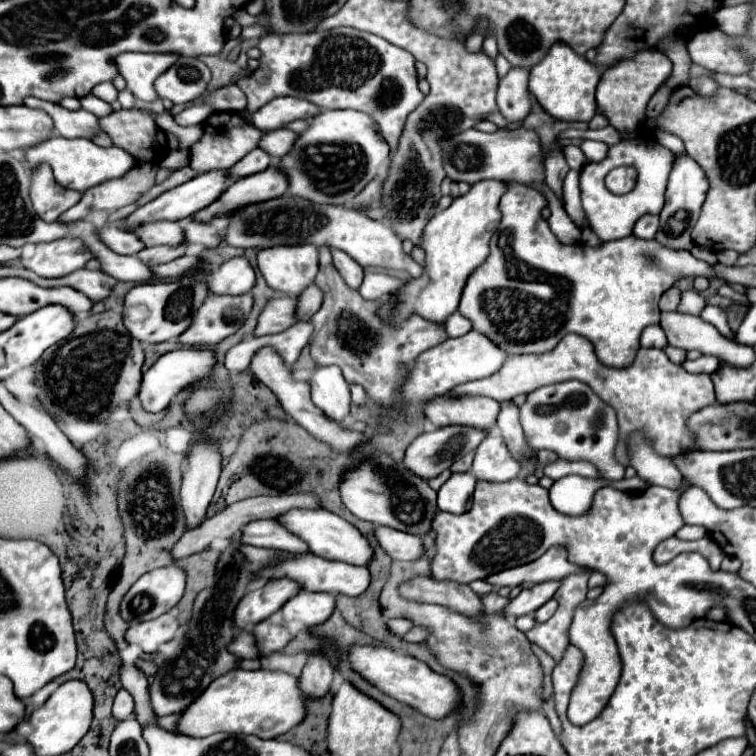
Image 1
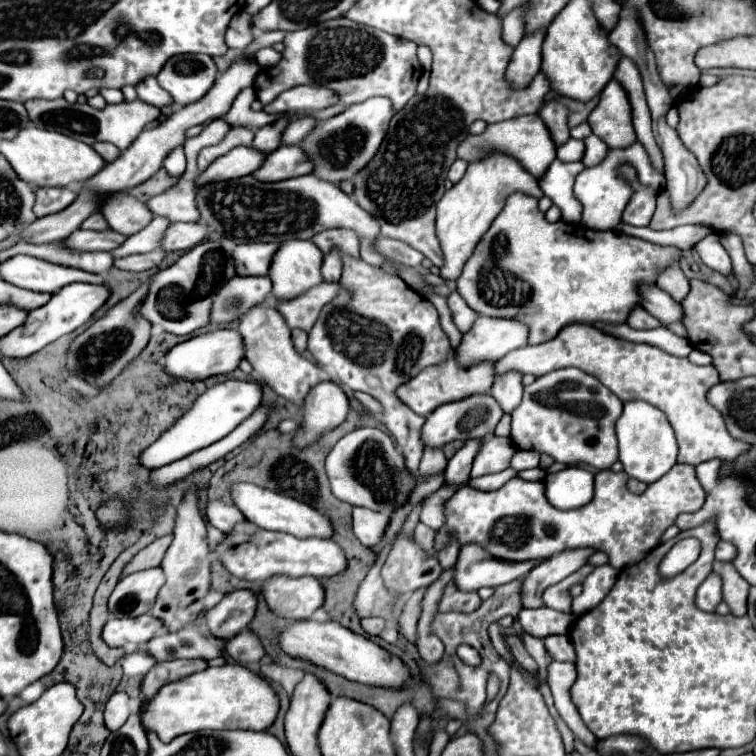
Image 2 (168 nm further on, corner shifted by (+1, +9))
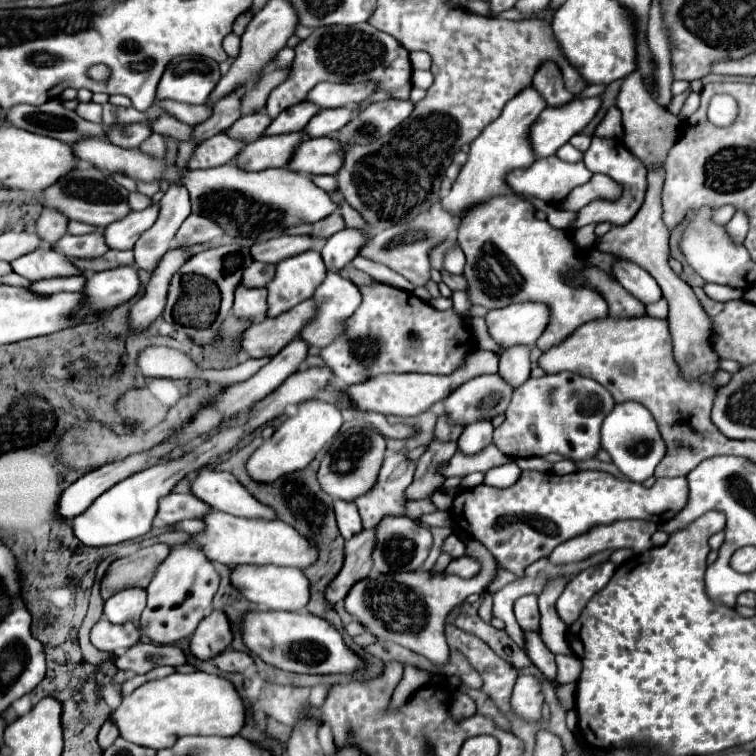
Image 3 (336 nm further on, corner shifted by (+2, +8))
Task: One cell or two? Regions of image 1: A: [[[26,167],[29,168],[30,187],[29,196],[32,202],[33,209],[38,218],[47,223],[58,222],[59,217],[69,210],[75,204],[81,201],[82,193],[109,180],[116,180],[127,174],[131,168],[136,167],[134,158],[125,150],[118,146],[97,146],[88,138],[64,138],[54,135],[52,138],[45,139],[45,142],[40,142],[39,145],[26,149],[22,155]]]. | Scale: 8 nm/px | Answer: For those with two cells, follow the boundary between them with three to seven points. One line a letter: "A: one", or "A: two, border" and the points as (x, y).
A: two, border (29, 169), (45, 162), (57, 182), (81, 193)

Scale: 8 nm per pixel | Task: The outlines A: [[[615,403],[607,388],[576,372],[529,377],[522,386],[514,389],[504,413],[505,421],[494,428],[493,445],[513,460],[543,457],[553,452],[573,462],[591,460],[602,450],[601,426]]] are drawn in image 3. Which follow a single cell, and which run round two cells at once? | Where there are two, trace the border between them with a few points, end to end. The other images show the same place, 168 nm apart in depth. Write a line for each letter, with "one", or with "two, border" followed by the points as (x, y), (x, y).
A: one

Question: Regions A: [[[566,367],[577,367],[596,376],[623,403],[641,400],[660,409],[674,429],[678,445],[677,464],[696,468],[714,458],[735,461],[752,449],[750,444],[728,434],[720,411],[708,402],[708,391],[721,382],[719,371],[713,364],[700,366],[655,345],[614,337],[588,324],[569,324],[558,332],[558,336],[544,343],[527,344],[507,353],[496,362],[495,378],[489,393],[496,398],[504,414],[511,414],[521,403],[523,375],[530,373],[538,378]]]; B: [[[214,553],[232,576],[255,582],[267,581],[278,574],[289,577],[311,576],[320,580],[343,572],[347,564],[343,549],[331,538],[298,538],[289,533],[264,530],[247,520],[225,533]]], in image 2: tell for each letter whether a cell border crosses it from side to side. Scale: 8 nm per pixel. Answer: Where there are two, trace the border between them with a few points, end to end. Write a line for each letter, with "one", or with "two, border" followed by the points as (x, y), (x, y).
A: two, border (522, 375), (518, 371), (513, 370), (495, 376)
B: one

